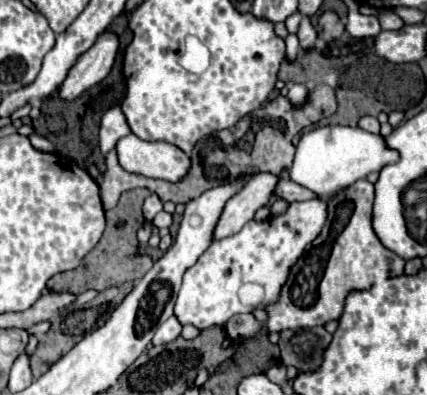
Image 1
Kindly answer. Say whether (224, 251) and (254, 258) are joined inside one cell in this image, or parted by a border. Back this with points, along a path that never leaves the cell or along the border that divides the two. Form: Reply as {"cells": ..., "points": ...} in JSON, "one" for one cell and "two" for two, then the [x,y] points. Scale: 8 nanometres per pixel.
{"cells":"one","points":[[238,254]]}

